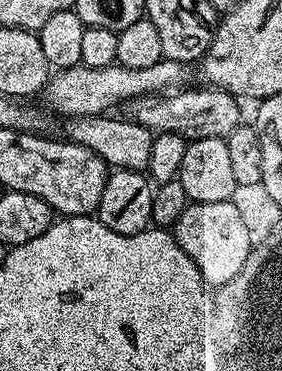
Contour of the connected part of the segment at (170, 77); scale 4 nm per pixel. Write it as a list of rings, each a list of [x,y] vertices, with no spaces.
[[[164,58],[155,62],[155,66],[142,68],[128,68],[118,63],[101,69],[84,66],[63,68],[50,75],[49,82],[45,85],[43,99],[61,115],[61,118],[100,116],[108,113],[112,104],[123,103],[124,105],[126,102],[136,100],[139,96],[163,94],[168,90],[177,90],[188,85],[189,71],[191,71],[190,65]]]

